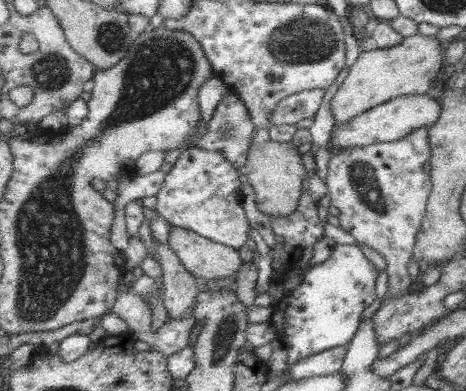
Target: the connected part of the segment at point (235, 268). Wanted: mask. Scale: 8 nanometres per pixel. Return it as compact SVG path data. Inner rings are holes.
M175 226L168 244L195 277L226 278L235 276L244 266L238 250L187 228Z

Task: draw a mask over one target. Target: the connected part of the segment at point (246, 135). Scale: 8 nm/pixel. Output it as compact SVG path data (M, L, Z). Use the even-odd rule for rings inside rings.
M230 89L218 103L207 131L194 144L198 148L222 152L229 163L241 168L246 164L255 126L240 97ZM226 127L227 130L221 130Z

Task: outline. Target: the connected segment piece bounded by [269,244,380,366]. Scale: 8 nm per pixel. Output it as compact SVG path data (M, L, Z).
M334 244L332 254L326 261L312 265L305 271L301 284L292 292L284 294L273 305L274 310L269 320L276 329L277 339L288 347L287 364L289 366L296 364L301 358L318 352L349 345L360 327L361 314L376 298L375 284L379 272L374 264L366 259L358 244Z

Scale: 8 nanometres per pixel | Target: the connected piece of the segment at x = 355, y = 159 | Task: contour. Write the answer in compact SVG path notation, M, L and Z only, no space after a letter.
M419 128L403 139L394 142L374 143L368 146L356 146L332 153L328 162L326 183L331 205L340 210L337 216L340 228L350 232L358 243L376 250L387 262L388 295L391 299L410 290L412 283L408 274L408 262L413 258L417 232L421 220L426 214L427 200L431 191L430 175L424 172L423 164L430 160L431 150L427 128Z

